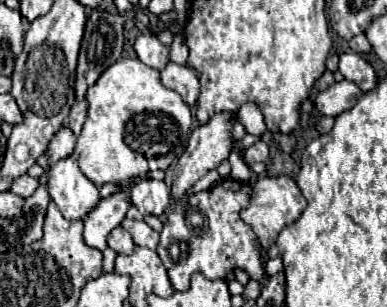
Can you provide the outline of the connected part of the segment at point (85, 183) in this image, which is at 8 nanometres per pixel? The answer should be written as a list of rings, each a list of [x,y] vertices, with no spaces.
[[[73,154],[49,166],[45,188],[67,220],[83,218],[101,200],[99,188],[79,172],[77,158]]]

